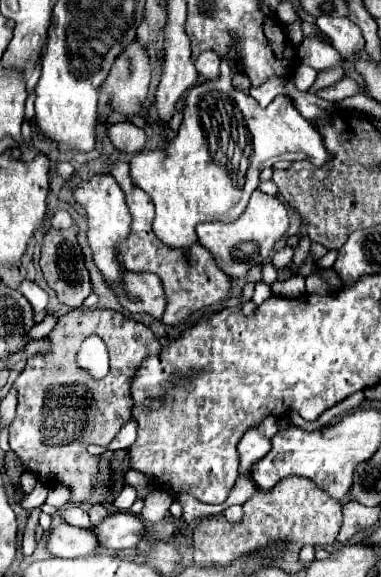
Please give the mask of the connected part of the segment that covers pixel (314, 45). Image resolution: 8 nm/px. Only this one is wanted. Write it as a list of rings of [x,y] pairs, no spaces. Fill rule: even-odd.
[[[304,38],[298,56],[314,70],[332,70],[336,66],[346,68],[346,60],[340,56],[340,52],[336,52],[334,46],[328,46],[318,38]]]

